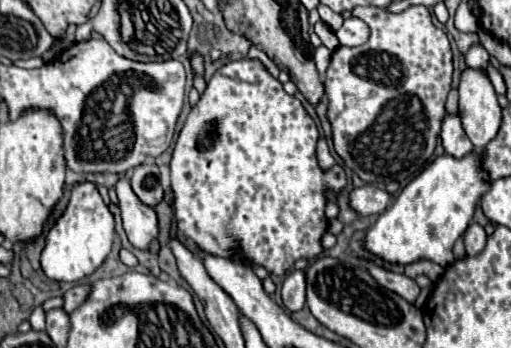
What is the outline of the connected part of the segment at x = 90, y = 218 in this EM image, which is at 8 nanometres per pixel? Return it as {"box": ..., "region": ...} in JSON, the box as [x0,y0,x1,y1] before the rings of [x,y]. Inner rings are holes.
{"box":[42,183,114,281],"region":[[[80,183],[72,189],[72,199],[64,215],[56,221],[46,237],[42,251],[42,269],[54,281],[80,281],[92,275],[112,249],[114,219],[98,189],[92,183]]]}

